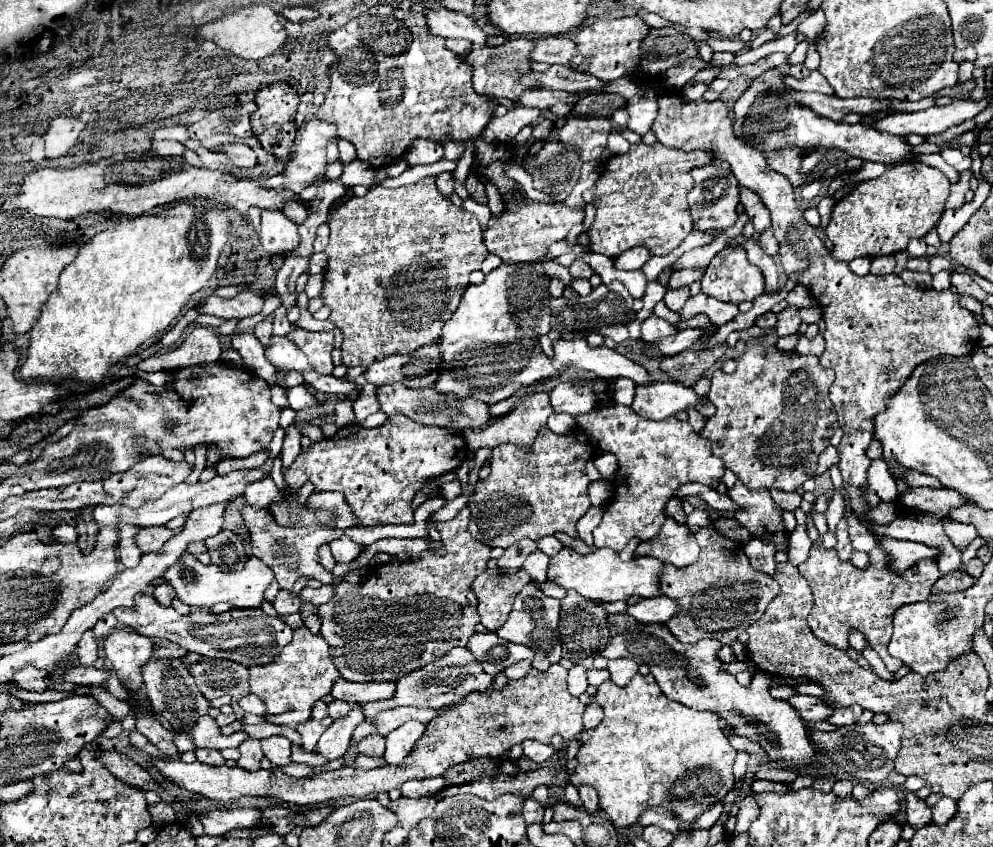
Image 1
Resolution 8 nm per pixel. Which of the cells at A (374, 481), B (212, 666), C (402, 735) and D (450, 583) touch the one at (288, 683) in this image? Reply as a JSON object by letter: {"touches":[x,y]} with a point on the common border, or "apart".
{"A":"apart","B":{"touches":[248,679]},"C":"apart","D":{"touches":[330,654]}}

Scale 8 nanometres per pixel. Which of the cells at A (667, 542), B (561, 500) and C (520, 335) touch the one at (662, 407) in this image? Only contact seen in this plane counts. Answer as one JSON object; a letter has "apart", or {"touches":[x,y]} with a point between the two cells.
{"A":"apart","B":"apart","C":{"touches":[645,383]}}

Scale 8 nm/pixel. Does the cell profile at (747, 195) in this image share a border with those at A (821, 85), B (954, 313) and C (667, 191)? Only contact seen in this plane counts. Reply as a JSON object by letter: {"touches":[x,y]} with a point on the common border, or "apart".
{"A":"apart","B":{"touches":[761,199]},"C":"apart"}

